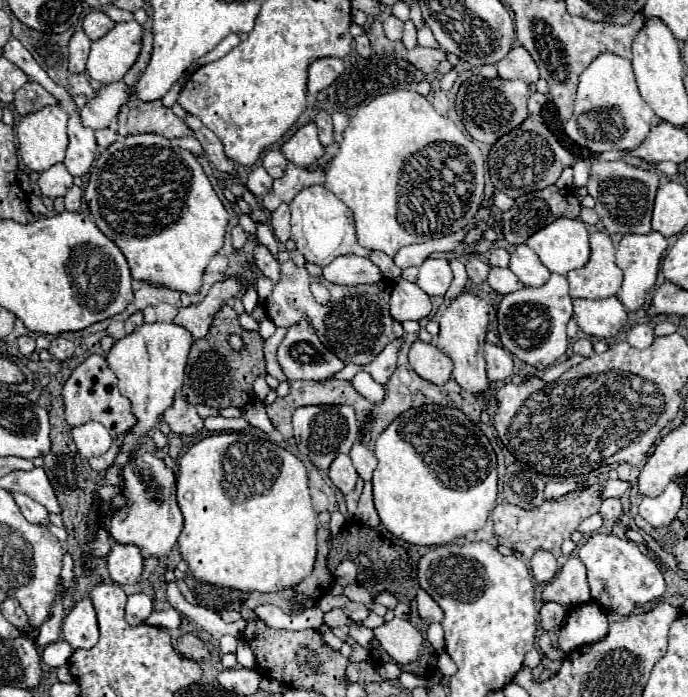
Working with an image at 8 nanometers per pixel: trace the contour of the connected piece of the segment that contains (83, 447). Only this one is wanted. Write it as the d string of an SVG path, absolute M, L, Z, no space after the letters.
M88 422L88 424L72 428L72 438L76 442L78 452L88 460L104 454L114 440L100 422Z

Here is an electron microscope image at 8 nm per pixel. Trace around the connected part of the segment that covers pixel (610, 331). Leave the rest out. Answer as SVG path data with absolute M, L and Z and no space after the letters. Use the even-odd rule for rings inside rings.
M610 296L604 300L574 300L574 318L584 334L596 338L614 338L628 320L628 312L618 300Z

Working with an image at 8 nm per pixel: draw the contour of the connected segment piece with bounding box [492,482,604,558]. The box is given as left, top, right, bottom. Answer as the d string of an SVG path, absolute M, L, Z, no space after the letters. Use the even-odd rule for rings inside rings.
M596 482L592 486L584 486L580 490L568 492L566 496L560 496L556 500L546 500L542 506L532 508L532 510L522 510L518 506L502 502L492 510L496 540L514 552L520 552L526 558L532 558L536 550L548 550L556 558L560 558L562 542L572 536L572 532L580 526L580 522L584 522L588 516L600 510L602 490L604 490L604 484Z

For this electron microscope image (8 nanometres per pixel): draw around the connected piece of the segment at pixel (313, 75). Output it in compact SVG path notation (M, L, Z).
M320 58L308 70L308 92L318 94L326 90L344 72L344 62L340 58Z

